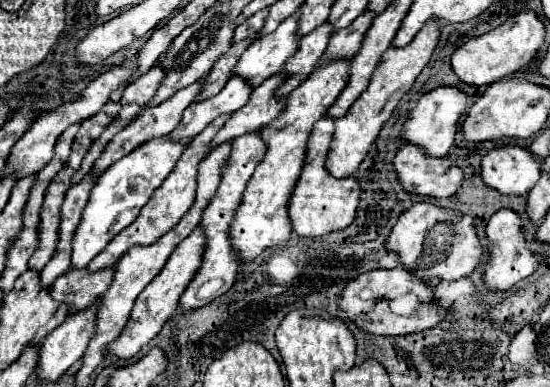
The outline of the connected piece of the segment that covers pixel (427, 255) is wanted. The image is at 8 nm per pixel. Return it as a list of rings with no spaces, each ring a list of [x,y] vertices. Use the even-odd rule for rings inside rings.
[[[418,202],[400,214],[398,222],[384,240],[384,248],[398,254],[404,270],[412,270],[418,280],[424,280],[424,284],[430,286],[460,280],[482,262],[482,248],[474,230],[474,220],[462,214],[456,224],[448,224],[446,208],[426,202]]]

